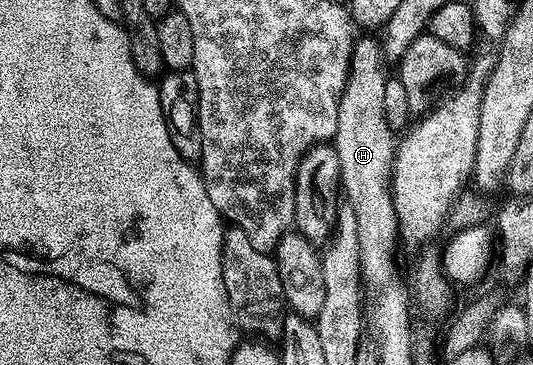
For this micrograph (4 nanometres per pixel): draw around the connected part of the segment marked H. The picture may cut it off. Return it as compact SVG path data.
M362 34L366 36L358 36L355 39L353 47L350 50L350 73L346 79L346 85L342 91L342 97L340 98L340 114L336 118L336 134L333 138L333 145L335 150L338 151L338 157L340 158L340 174L342 175L342 187L344 191L345 201L348 203L349 208L356 214L356 226L358 227L358 248L362 251L362 271L368 277L371 276L374 280L382 280L386 276L386 271L390 268L390 255L394 252L394 243L399 243L400 237L398 235L398 215L394 209L394 195L390 193L390 175L394 169L394 149L396 147L396 132L390 128L387 119L384 116L384 88L385 82L388 77L387 61L384 59L384 53L382 51L382 45L377 39L373 40L373 35Z

